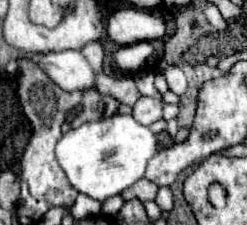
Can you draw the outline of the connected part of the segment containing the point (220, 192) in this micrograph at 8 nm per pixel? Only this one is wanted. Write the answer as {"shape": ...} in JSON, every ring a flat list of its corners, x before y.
{"shape":[[213,183,213,185,209,185,209,189,207,189,207,197,209,197,209,201,211,201,211,205,215,205,215,207,223,207,223,205,227,205,227,195,225,195,225,189,219,185,219,183]]}

